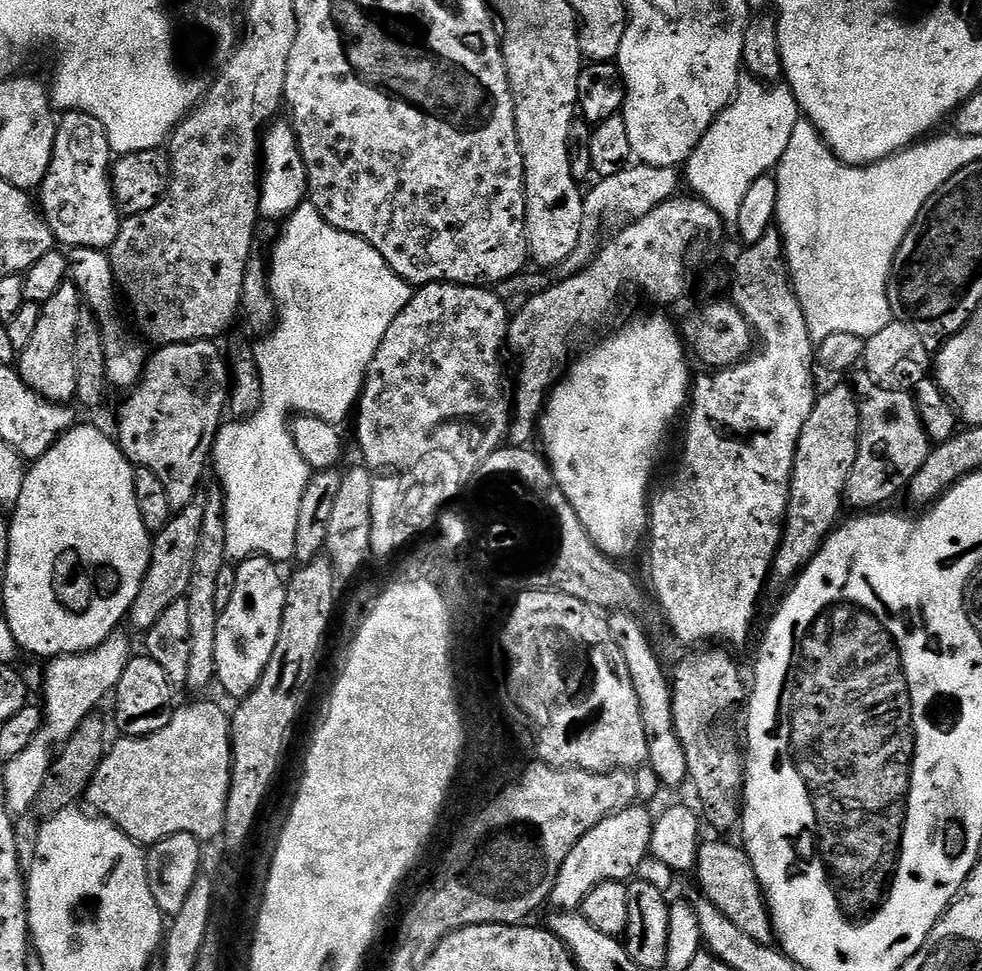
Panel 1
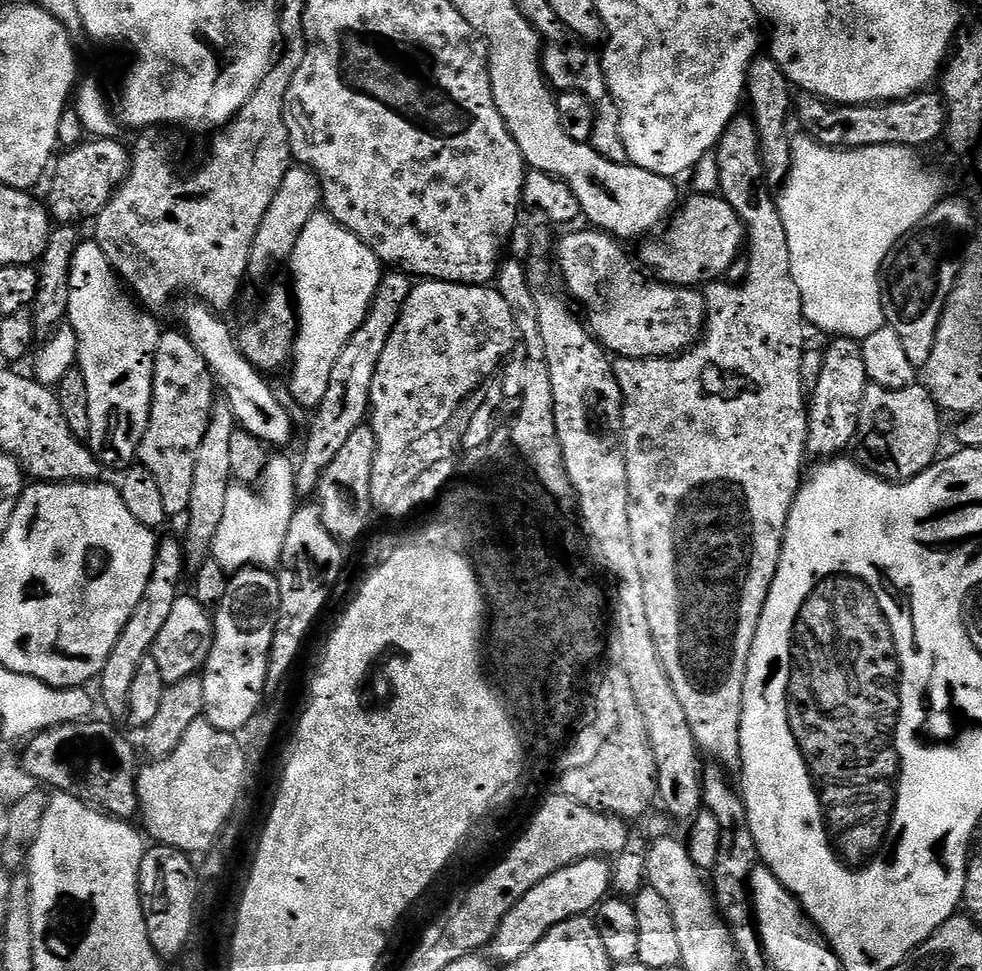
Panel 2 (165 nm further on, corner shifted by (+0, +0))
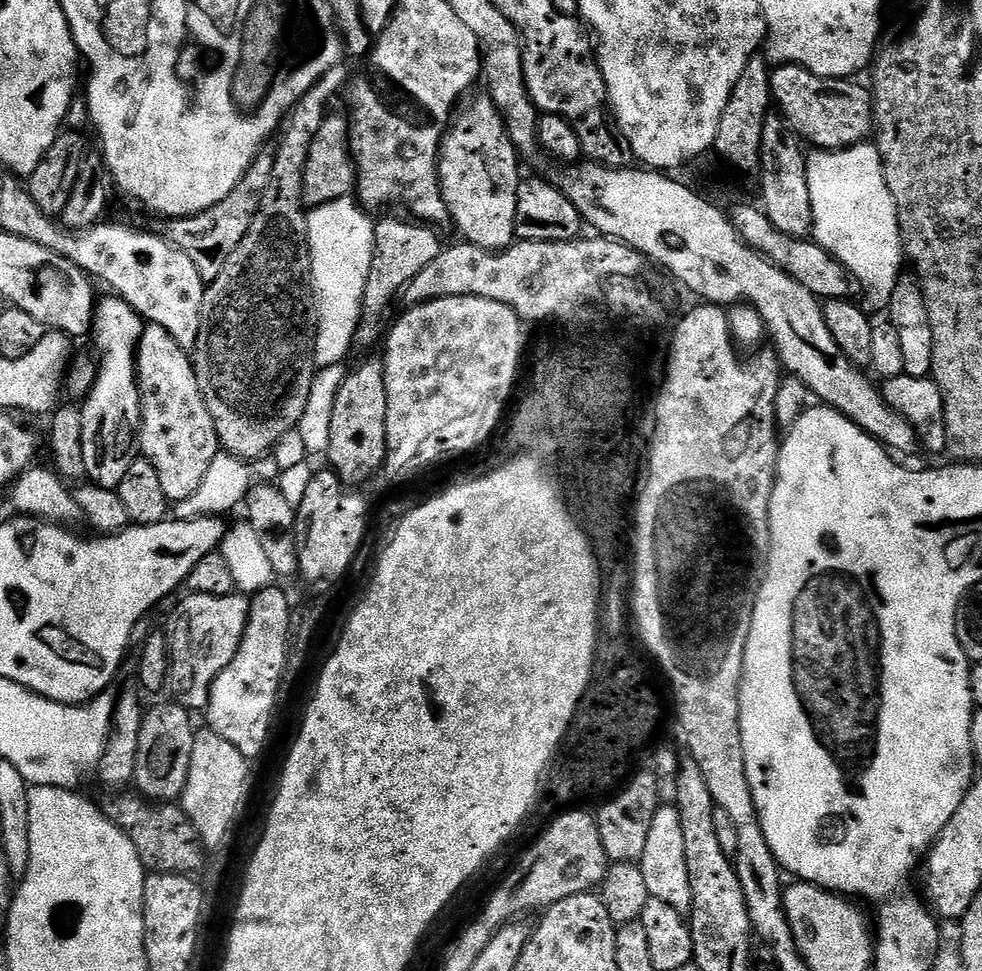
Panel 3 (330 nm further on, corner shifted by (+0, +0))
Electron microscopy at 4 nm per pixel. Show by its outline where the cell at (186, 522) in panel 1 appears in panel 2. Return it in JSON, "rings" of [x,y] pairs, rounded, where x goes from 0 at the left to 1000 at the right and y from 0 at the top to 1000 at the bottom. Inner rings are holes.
{"rings":[[[171,552],[159,561],[159,574],[157,575],[157,587],[153,591],[153,599],[147,609],[147,615],[141,620],[132,641],[126,646],[126,651],[116,661],[116,669],[112,669],[112,678],[108,686],[102,691],[100,705],[102,704],[102,717],[110,728],[113,740],[126,742],[130,735],[130,720],[132,719],[132,706],[136,703],[136,694],[141,694],[141,686],[153,675],[161,652],[165,645],[169,645],[169,636],[173,636],[173,628],[177,620],[185,612],[183,600],[187,597],[187,577],[189,578],[189,564],[177,553]]]}

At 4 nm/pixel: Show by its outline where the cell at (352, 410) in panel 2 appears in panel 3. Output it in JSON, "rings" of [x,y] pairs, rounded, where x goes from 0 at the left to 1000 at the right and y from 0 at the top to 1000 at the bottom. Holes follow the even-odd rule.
{"rings":[[[397,225],[382,232],[377,283],[370,300],[370,319],[359,349],[364,359],[375,358],[390,349],[393,340],[391,327],[397,313],[450,257],[450,251],[439,234],[418,229]]]}

